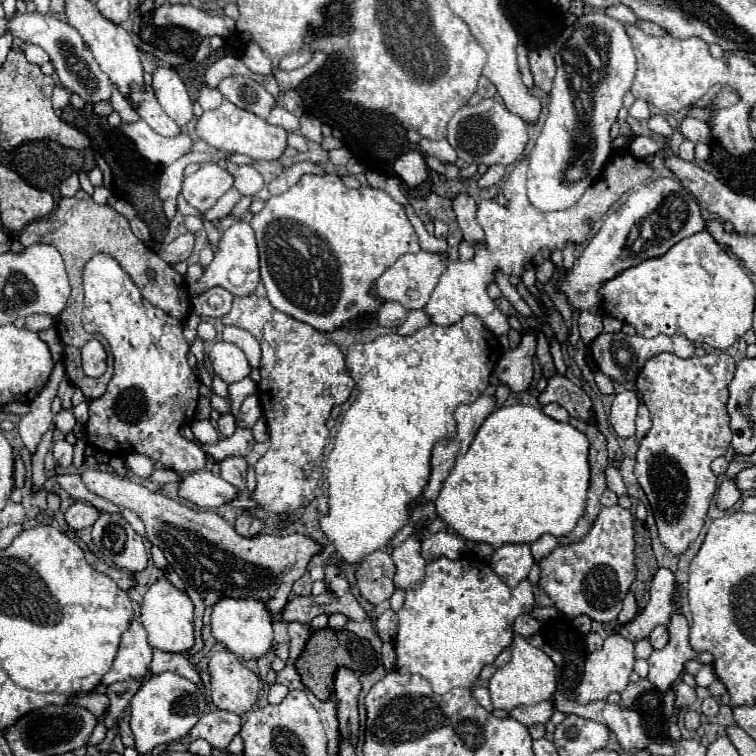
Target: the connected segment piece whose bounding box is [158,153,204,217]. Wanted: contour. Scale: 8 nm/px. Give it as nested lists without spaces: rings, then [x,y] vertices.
[[[186,153],[184,157],[180,157],[178,161],[174,161],[172,165],[168,165],[164,171],[162,171],[162,177],[160,177],[160,187],[158,187],[158,197],[162,199],[164,203],[164,213],[168,217],[174,217],[176,215],[176,197],[182,189],[182,171],[188,163],[192,161],[204,161],[202,159],[204,153]]]

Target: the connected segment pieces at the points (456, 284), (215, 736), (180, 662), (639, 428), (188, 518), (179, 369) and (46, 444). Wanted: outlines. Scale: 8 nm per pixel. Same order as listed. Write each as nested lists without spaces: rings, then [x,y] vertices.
[[[630,151],[612,153],[606,169],[602,171],[602,177],[586,189],[580,203],[576,203],[574,207],[564,209],[564,211],[544,213],[528,201],[526,169],[528,169],[528,159],[524,157],[508,173],[508,177],[504,181],[504,197],[508,199],[506,205],[498,205],[496,201],[488,201],[488,199],[484,199],[478,205],[476,221],[484,229],[484,243],[474,245],[474,257],[470,261],[450,261],[448,263],[436,289],[432,291],[428,305],[424,307],[424,311],[430,315],[430,321],[434,325],[448,327],[452,323],[458,323],[464,315],[472,313],[472,315],[480,317],[482,323],[494,335],[507,335],[511,329],[508,317],[498,309],[495,301],[492,301],[486,293],[488,285],[494,281],[494,273],[508,269],[508,275],[522,277],[524,265],[528,261],[532,261],[532,257],[540,249],[548,249],[552,253],[556,249],[562,251],[566,247],[566,243],[574,243],[574,245],[586,243],[588,235],[592,233],[592,223],[602,219],[614,201],[618,201],[632,187],[650,179],[654,173],[654,169],[648,161],[636,159]]]
[[[218,709],[200,717],[200,721],[190,731],[190,739],[204,739],[212,745],[212,749],[224,751],[238,731],[240,717],[230,711]]]
[[[154,651],[154,659],[152,659],[152,663],[150,663],[150,673],[158,675],[158,673],[166,673],[166,671],[174,671],[174,673],[190,679],[190,681],[196,683],[196,685],[202,683],[196,667],[194,667],[182,653]]]
[[[640,405],[640,409],[638,409],[638,417],[636,417],[636,439],[640,441],[646,433],[648,433],[648,429],[652,427],[652,419],[650,419],[650,411],[646,409],[646,405]]]
[[[82,469],[80,479],[98,497],[112,501],[118,507],[134,511],[146,525],[146,537],[150,539],[150,543],[164,551],[164,557],[184,581],[186,591],[196,607],[194,609],[196,643],[188,651],[188,655],[198,653],[204,645],[200,635],[200,625],[206,607],[212,607],[222,597],[238,597],[238,599],[254,597],[254,599],[266,599],[266,607],[274,615],[278,615],[284,611],[288,603],[292,583],[306,573],[310,557],[322,549],[318,543],[314,543],[314,539],[304,535],[274,537],[260,533],[256,537],[242,537],[236,533],[234,525],[230,525],[218,513],[204,509],[188,509],[174,499],[168,499],[160,493],[152,493],[144,485],[138,485],[114,473],[98,469]]]
[[[100,253],[92,257],[84,267],[82,279],[84,329],[106,337],[114,355],[114,377],[108,383],[106,395],[88,401],[88,443],[98,451],[116,457],[142,453],[178,473],[204,469],[208,461],[206,453],[178,433],[180,425],[194,421],[200,397],[200,381],[186,361],[190,347],[182,335],[182,323],[148,303],[110,255]]]
[[[52,423],[52,427],[46,431],[46,435],[42,437],[42,441],[38,443],[38,447],[36,447],[34,455],[32,455],[32,481],[34,481],[34,491],[38,491],[44,485],[44,481],[46,481],[46,477],[44,477],[44,457],[46,457],[48,449],[52,447],[52,435],[54,435],[54,431],[56,431],[56,427]]]

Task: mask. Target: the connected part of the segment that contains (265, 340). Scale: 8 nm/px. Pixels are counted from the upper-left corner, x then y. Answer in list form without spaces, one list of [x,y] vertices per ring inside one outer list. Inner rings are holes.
[[[262,283],[252,295],[234,297],[232,311],[224,315],[222,323],[246,329],[262,347],[258,397],[272,445],[254,465],[258,485],[250,497],[264,511],[278,515],[306,507],[322,495],[320,463],[330,439],[330,431],[326,429],[330,409],[342,405],[354,389],[344,355],[322,331],[274,309]]]

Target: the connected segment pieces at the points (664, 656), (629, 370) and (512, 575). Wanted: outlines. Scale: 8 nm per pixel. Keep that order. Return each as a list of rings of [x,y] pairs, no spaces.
[[[682,613],[674,615],[668,627],[670,639],[664,649],[654,651],[648,657],[650,673],[648,681],[654,683],[662,693],[674,685],[674,681],[682,675],[684,663],[690,659],[698,659],[702,663],[712,663],[714,657],[709,652],[696,653],[688,643],[688,621]]]
[[[602,333],[594,339],[594,347],[592,347],[592,357],[594,357],[594,363],[596,367],[608,375],[614,383],[618,385],[632,385],[636,383],[636,377],[640,375],[644,363],[658,355],[658,353],[674,353],[678,357],[694,357],[694,345],[686,339],[686,337],[680,337],[680,335],[658,335],[658,337],[652,337],[652,339],[646,339],[646,337],[640,337],[640,335],[624,335],[624,333]]]
[[[506,543],[492,555],[492,569],[508,587],[516,587],[520,581],[524,581],[532,565],[534,557],[530,555],[528,545]]]

